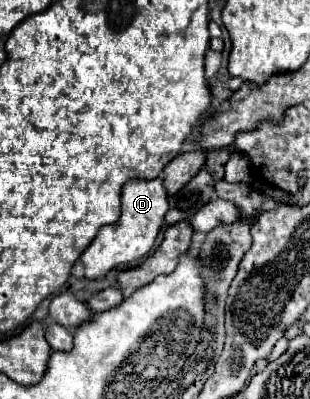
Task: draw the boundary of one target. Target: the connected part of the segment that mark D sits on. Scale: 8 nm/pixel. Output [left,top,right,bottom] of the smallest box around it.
[80,178,168,278]

